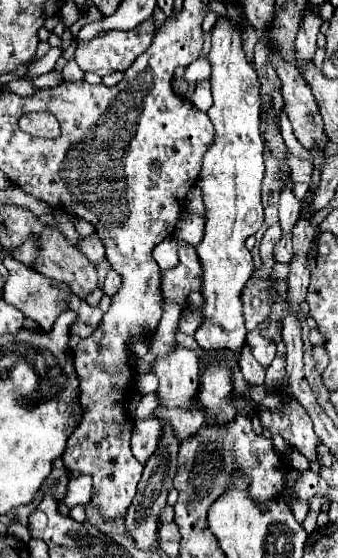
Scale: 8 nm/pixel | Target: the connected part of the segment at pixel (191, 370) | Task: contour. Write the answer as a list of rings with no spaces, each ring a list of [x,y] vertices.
[[[177,345],[175,355],[167,355],[149,367],[159,379],[159,407],[193,411],[199,393],[199,359],[193,351]]]

